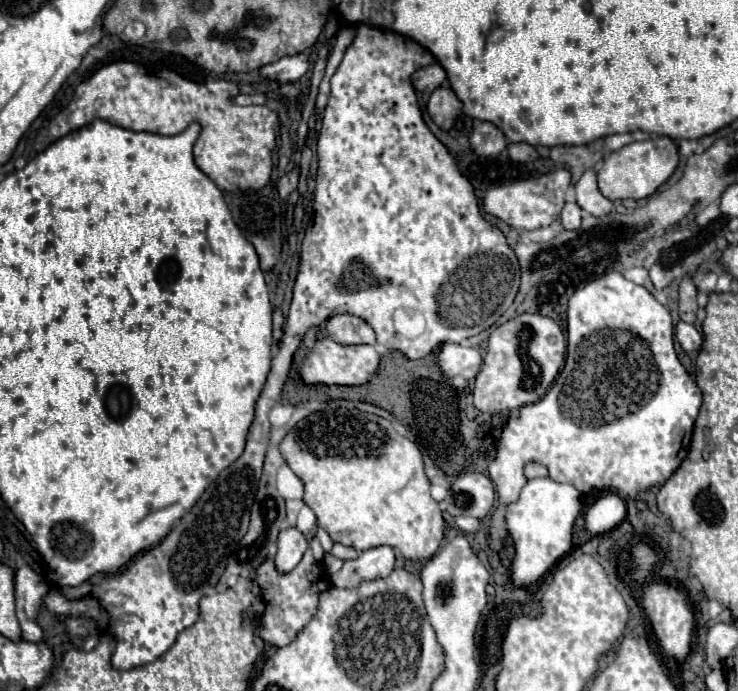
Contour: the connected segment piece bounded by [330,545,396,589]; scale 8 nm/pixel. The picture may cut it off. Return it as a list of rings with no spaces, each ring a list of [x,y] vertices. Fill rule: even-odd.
[[[382,545],[382,547],[362,551],[360,557],[354,561],[346,561],[344,567],[330,577],[330,581],[334,587],[356,589],[364,579],[388,577],[394,565],[396,565],[394,549],[388,545]]]

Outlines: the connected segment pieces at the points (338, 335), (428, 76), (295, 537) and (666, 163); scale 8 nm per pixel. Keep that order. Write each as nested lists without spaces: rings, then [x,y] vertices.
[[[334,315],[326,323],[326,333],[340,345],[360,345],[368,343],[374,345],[376,337],[372,327],[354,315]]]
[[[432,63],[412,73],[412,85],[422,93],[432,93],[436,87],[442,85],[444,79],[446,79],[446,71],[438,63]]]
[[[290,527],[282,531],[278,535],[278,553],[274,559],[276,569],[280,573],[290,573],[300,563],[306,549],[308,549],[308,541],[298,529]]]
[[[656,137],[646,141],[634,141],[604,157],[602,169],[598,171],[598,187],[600,193],[610,201],[644,199],[652,195],[674,173],[676,165],[678,165],[678,147],[672,139]]]

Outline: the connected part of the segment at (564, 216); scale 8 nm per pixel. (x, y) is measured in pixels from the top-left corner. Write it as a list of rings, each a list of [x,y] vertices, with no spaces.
[[[574,201],[566,203],[560,213],[560,221],[564,229],[578,229],[582,223],[582,209]]]

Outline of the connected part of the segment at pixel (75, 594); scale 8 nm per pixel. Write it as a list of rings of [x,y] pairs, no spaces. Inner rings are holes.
[[[82,583],[78,587],[66,587],[66,589],[58,589],[66,599],[82,599],[92,591],[92,583]]]

